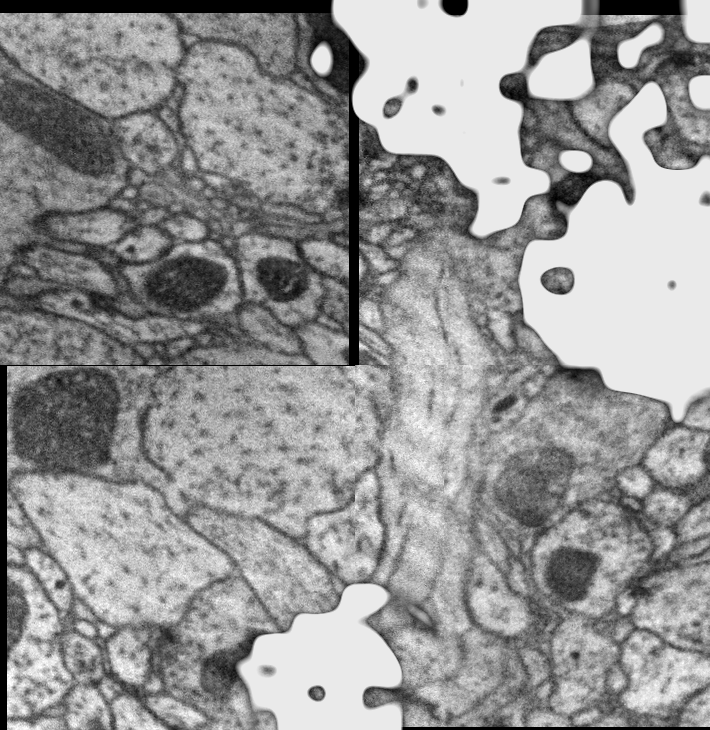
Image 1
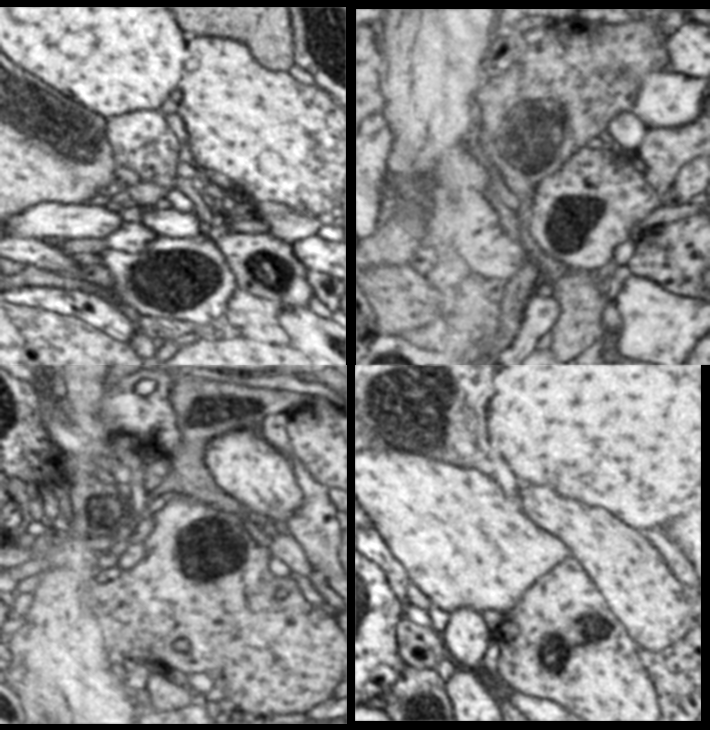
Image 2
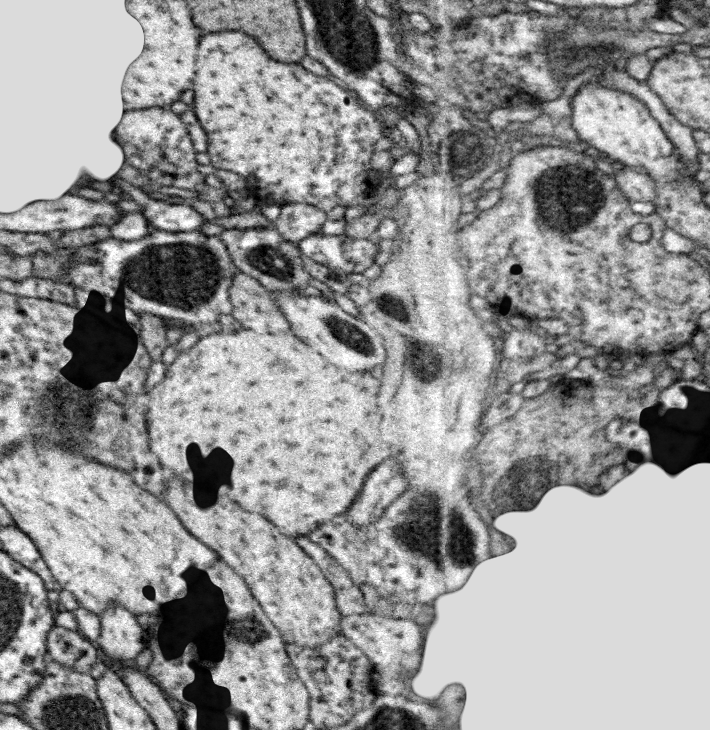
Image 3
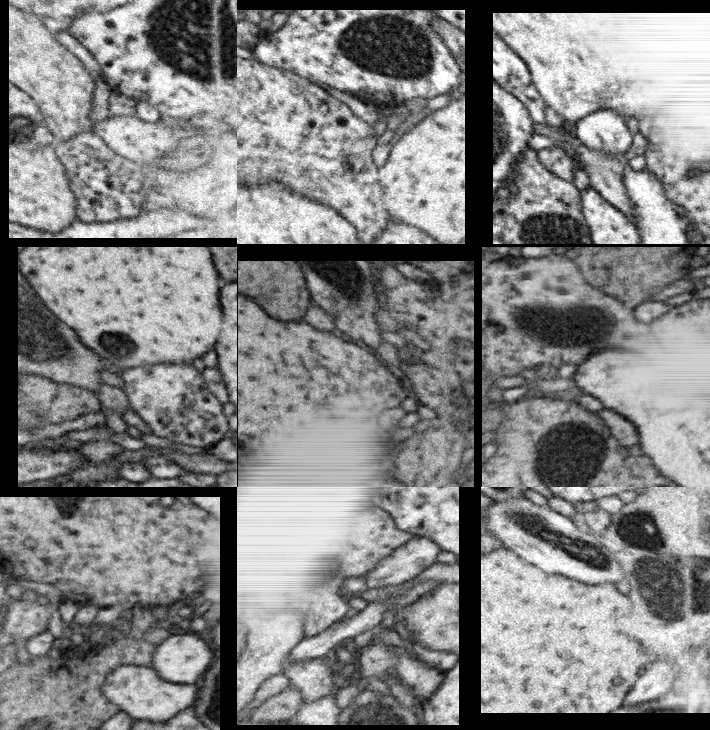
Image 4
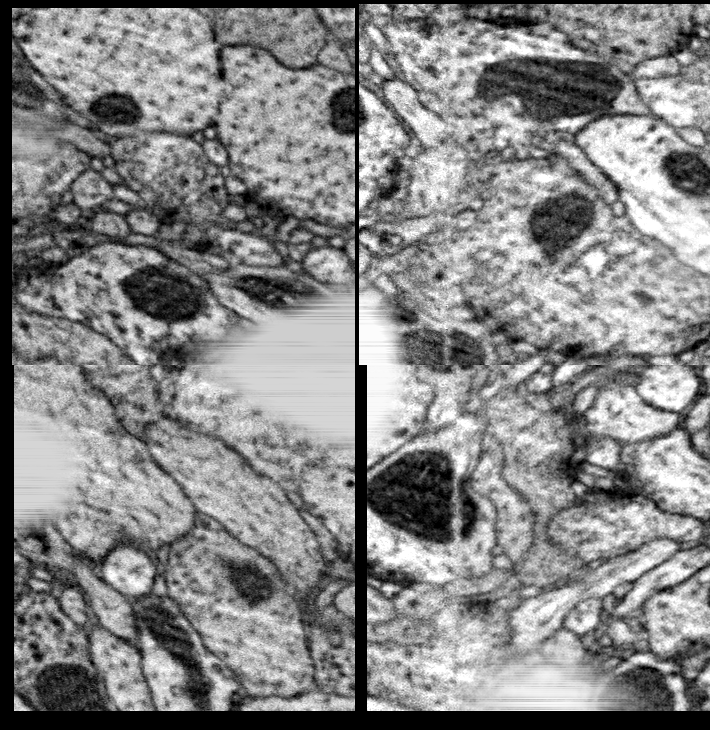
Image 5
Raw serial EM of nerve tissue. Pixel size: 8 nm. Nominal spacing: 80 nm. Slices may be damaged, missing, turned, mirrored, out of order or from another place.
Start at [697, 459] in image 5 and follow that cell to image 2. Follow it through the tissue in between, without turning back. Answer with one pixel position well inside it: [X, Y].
[666, 152]

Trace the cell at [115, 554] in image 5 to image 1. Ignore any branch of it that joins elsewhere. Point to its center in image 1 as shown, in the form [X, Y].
[129, 660]

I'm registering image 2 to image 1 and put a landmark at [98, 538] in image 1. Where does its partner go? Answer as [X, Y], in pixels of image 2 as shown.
[438, 528]

